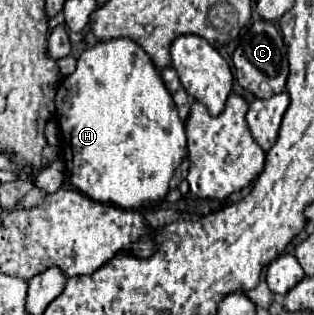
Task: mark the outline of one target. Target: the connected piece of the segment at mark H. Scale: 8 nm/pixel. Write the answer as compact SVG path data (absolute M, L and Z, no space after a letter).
M115 38L87 48L77 60L77 70L59 84L55 104L73 188L97 202L129 210L167 196L175 160L187 154L185 126L159 70L137 42Z

